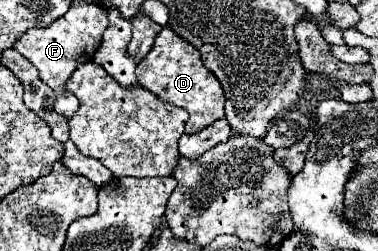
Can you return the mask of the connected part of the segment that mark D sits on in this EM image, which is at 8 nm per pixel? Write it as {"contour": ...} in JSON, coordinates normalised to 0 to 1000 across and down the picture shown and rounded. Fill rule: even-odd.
{"contour":[[[431,112],[421,143],[410,151],[410,175],[399,207],[368,247],[362,263],[362,311],[368,335],[405,367],[431,406],[447,406],[458,422],[484,422],[500,446],[495,510],[489,526],[532,526],[569,478],[595,462],[595,375],[585,359],[585,335],[574,311],[537,263],[526,207],[516,207],[516,183],[500,183],[484,151],[474,151],[452,112]]]}

